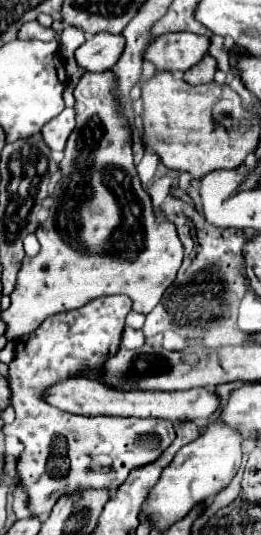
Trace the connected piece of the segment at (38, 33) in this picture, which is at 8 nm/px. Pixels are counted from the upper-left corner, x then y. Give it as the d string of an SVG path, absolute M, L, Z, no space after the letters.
M29 21L25 23L19 33L17 33L17 39L39 39L39 41L53 41L57 39L57 33L53 29L45 29L41 27L37 21Z

